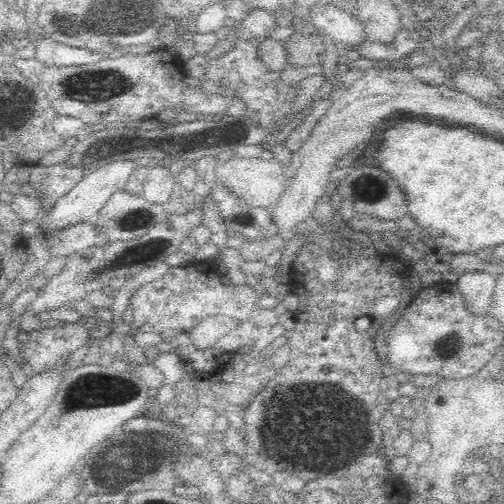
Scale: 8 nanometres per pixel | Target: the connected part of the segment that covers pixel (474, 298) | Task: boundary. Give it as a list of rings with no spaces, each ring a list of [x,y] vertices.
[[[477,267],[477,271],[464,272],[453,279],[474,313],[488,313],[487,306],[495,285],[495,270]]]

